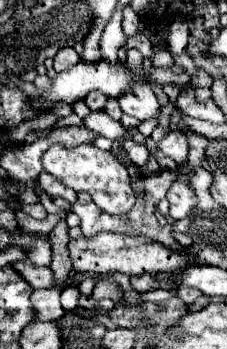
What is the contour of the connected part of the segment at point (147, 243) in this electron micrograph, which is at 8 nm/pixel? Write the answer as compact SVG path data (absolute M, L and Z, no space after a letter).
M100 233L92 239L72 239L68 245L74 269L80 273L112 273L122 271L126 275L142 275L142 273L158 273L158 271L176 271L188 263L188 257L180 253L172 253L162 243L152 241L150 237L130 237L118 233Z

